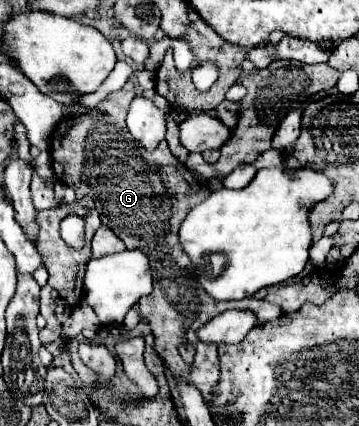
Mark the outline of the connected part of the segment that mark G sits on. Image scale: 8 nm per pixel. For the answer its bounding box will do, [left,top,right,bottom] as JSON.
[51,81,283,409]

